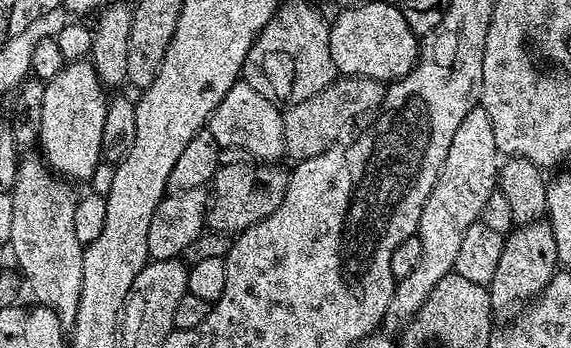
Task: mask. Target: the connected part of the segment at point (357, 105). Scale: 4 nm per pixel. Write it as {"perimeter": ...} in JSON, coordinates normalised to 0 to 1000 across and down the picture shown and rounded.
{"perimeter":[[[592,221],[566,264],[545,276],[545,287],[511,296],[496,328],[496,391],[501,445],[513,460],[559,448],[585,417],[583,408],[604,362],[611,362],[630,328],[665,319],[674,290],[676,239],[648,224]]]}

